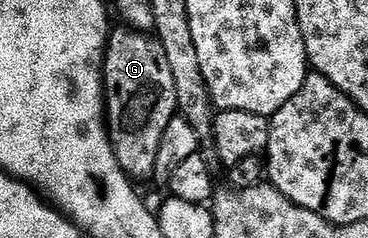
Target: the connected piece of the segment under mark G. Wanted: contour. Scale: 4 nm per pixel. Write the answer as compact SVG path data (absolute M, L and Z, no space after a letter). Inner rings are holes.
M133 29L111 30L104 52L102 64L102 85L104 88L104 118L110 132L110 144L116 153L116 161L120 169L131 180L149 180L154 173L156 157L160 150L160 141L169 122L176 116L176 85L172 81L172 73L166 70L165 58L160 54L155 40L143 37Z

